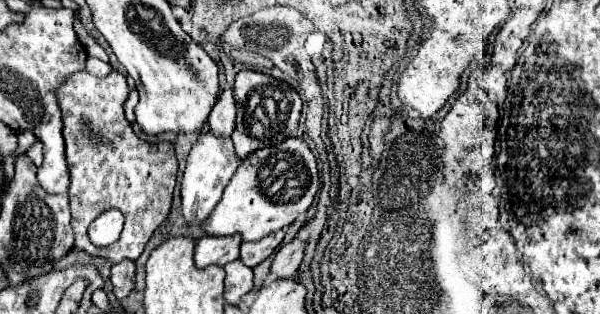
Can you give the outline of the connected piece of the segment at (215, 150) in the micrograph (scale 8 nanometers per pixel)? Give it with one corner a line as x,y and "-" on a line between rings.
213,131
199,135
197,143
189,151
187,167
185,167
183,181
181,181
181,199
183,199
185,221
197,225
211,215
211,211
215,209
215,205
219,203
219,199
223,195
223,189
227,187
229,179
233,177
233,173
237,171
239,165
241,165
241,159
233,151
231,137
219,137

